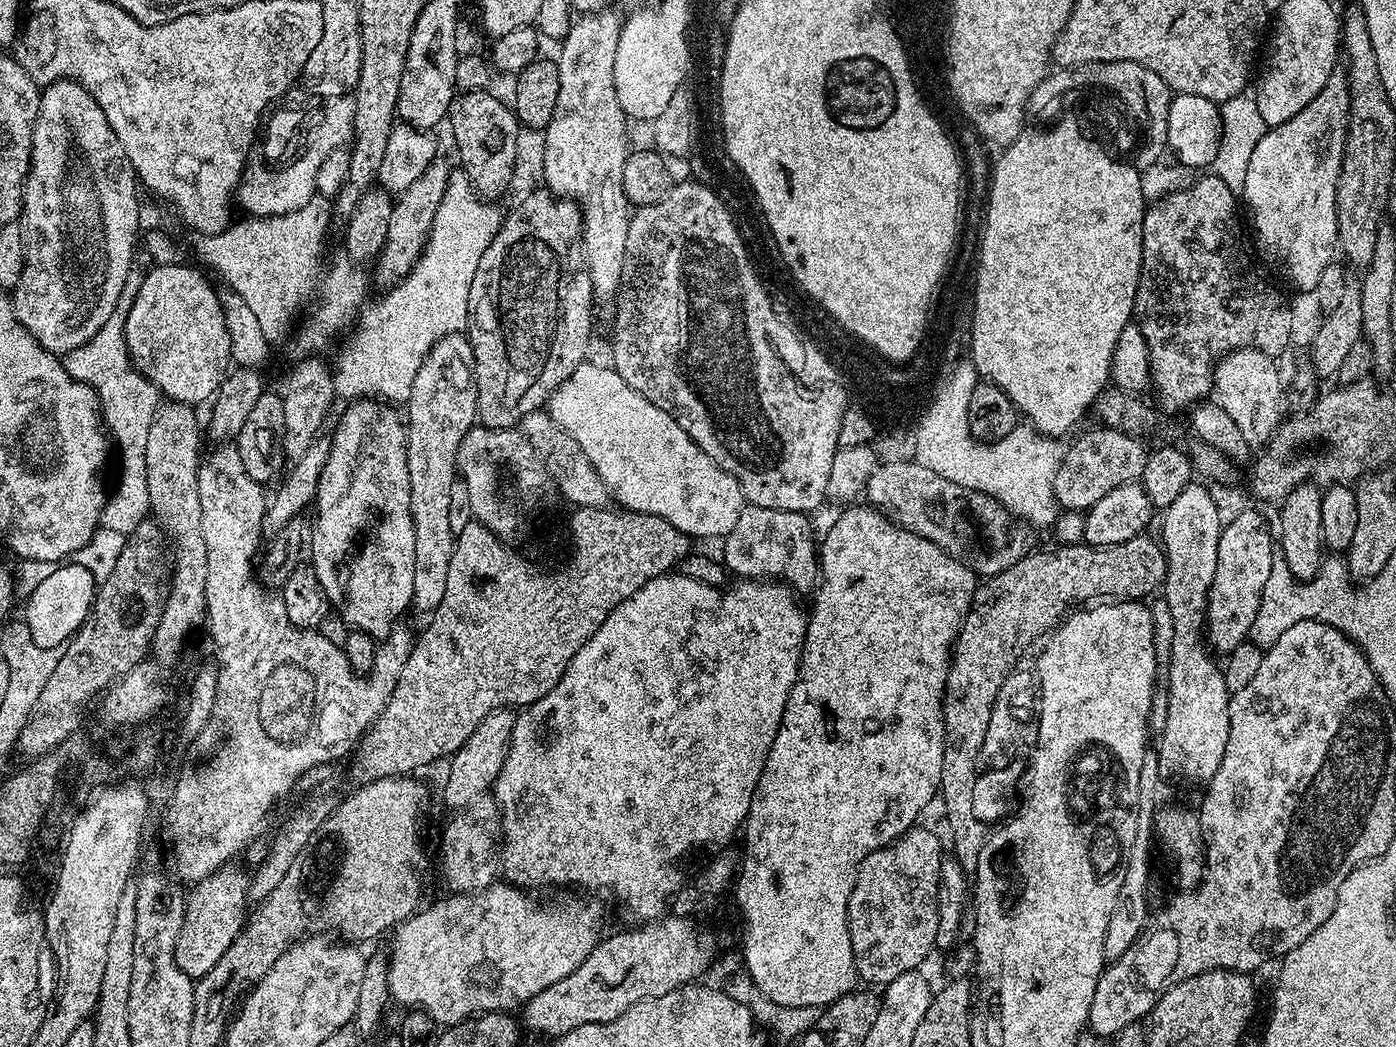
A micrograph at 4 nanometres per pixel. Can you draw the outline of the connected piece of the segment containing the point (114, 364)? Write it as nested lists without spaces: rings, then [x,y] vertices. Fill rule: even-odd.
[[[139,271],[129,272],[118,298],[118,306],[106,326],[102,326],[102,330],[98,330],[90,342],[78,346],[78,350],[63,353],[62,356],[64,369],[72,379],[89,384],[96,391],[107,435],[115,451],[116,448],[120,451],[120,481],[105,499],[104,513],[100,515],[101,525],[117,532],[120,538],[127,537],[129,532],[150,516],[150,486],[146,486],[146,438],[150,435],[150,426],[162,403],[160,389],[151,384],[136,367],[126,344],[124,319],[130,314],[130,306],[138,294],[141,279]]]

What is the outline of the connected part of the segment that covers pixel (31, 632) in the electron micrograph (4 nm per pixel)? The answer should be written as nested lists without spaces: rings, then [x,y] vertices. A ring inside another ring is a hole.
[[[64,562],[53,567],[49,576],[44,576],[36,584],[36,589],[28,596],[28,609],[24,612],[23,623],[27,635],[31,637],[35,647],[60,648],[68,643],[84,624],[88,611],[98,587],[97,581],[92,581],[92,572],[76,562]]]

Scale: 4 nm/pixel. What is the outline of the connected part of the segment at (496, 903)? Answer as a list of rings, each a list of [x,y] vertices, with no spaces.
[[[493,882],[488,887],[474,892],[445,895],[445,900],[440,900],[437,904],[430,905],[429,908],[421,907],[413,912],[408,919],[395,925],[394,931],[391,933],[391,936],[393,935],[392,952],[390,951],[388,956],[388,995],[393,1001],[397,1000],[398,1003],[405,1004],[404,1008],[408,1010],[420,1009],[437,1025],[454,1025],[485,1012],[507,1013],[509,1010],[515,1010],[516,1007],[519,1009],[527,1004],[530,998],[534,998],[534,994],[542,994],[542,990],[546,990],[546,986],[554,986],[558,982],[562,982],[562,978],[566,978],[566,974],[578,970],[578,966],[582,966],[582,962],[586,962],[588,955],[596,949],[602,939],[600,927],[604,924],[604,908],[598,901],[583,900],[580,896],[568,896],[565,900],[552,900],[549,904],[539,904],[538,901],[531,900],[524,893],[527,891],[523,887],[511,882],[503,883]]]

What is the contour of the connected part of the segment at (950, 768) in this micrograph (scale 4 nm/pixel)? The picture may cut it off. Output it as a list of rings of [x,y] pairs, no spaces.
[[[1141,534],[1105,548],[1081,542],[1060,544],[1049,552],[1029,551],[1027,556],[1014,562],[1014,566],[987,577],[972,595],[972,606],[956,633],[944,683],[944,753],[938,789],[939,799],[944,799],[948,832],[952,835],[951,855],[961,864],[968,878],[979,873],[982,857],[974,850],[974,832],[970,832],[974,822],[964,820],[964,816],[970,816],[970,808],[960,806],[968,802],[956,800],[968,800],[972,768],[978,762],[995,700],[1013,671],[1012,663],[1043,632],[1051,633],[1073,606],[1097,598],[1140,600],[1148,598],[1144,596],[1150,595],[1155,588],[1157,591],[1168,573],[1168,559],[1164,557],[1161,541],[1155,535],[1148,535]]]

